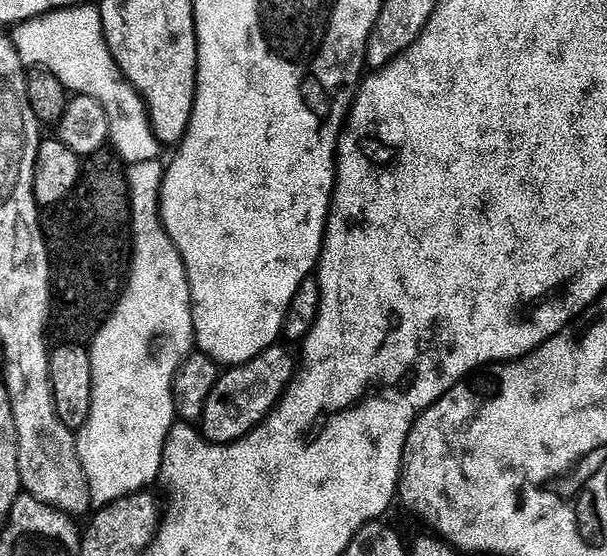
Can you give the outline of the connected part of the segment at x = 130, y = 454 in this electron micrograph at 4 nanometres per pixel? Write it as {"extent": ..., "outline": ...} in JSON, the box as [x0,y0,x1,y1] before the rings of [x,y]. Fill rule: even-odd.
{"extent":[76,160,195,508],"outline":[[[140,160],[140,164],[129,164],[125,167],[126,183],[130,193],[130,225],[129,237],[132,239],[132,257],[128,262],[128,277],[124,282],[124,289],[110,313],[106,323],[98,329],[89,343],[90,359],[92,360],[92,408],[88,412],[88,420],[77,431],[76,441],[78,444],[78,460],[82,465],[83,476],[86,478],[86,487],[89,490],[89,501],[95,507],[101,508],[120,500],[129,494],[137,494],[150,488],[150,485],[159,481],[162,473],[162,457],[164,456],[164,440],[168,432],[173,428],[176,415],[174,401],[172,400],[172,380],[176,376],[176,368],[195,349],[194,340],[194,304],[190,301],[190,285],[184,268],[184,260],[176,248],[176,244],[168,236],[168,232],[162,223],[162,181],[166,175],[166,166],[159,160]]]}

